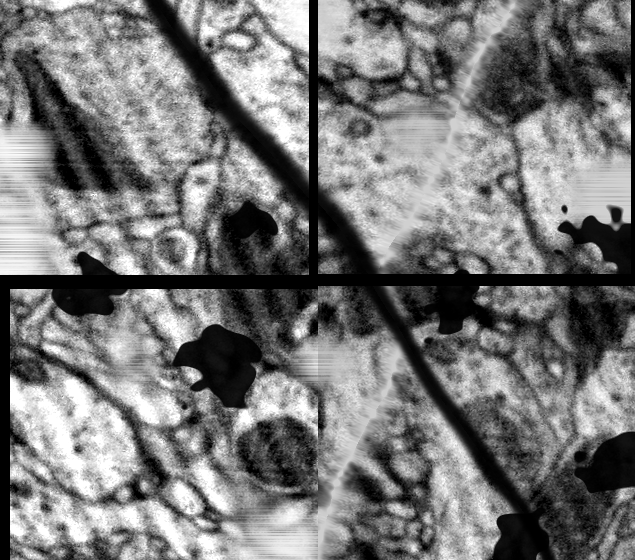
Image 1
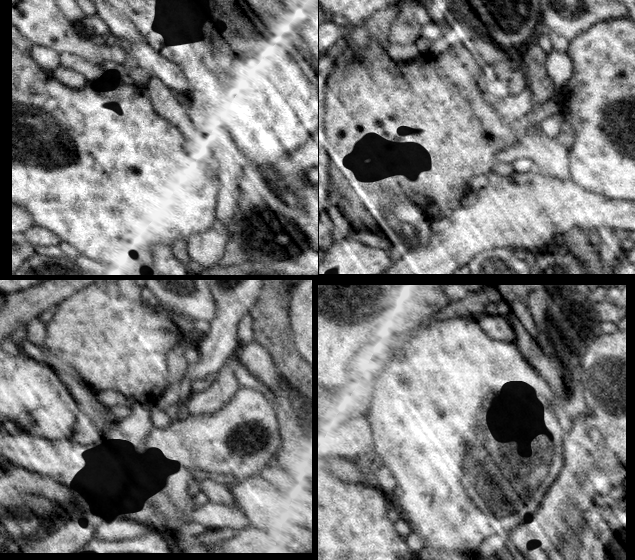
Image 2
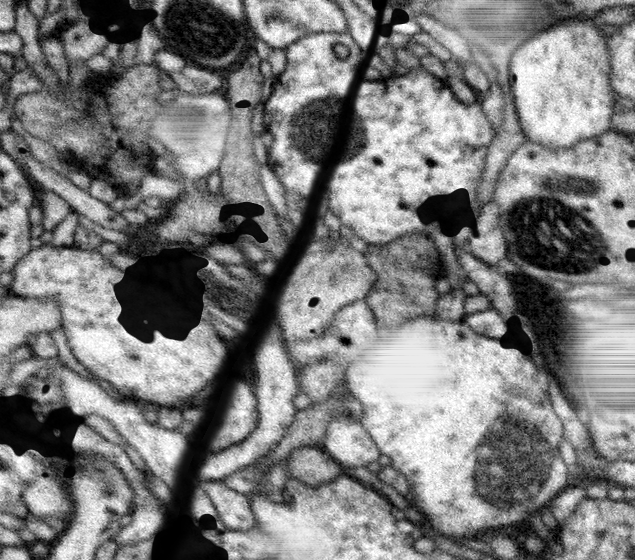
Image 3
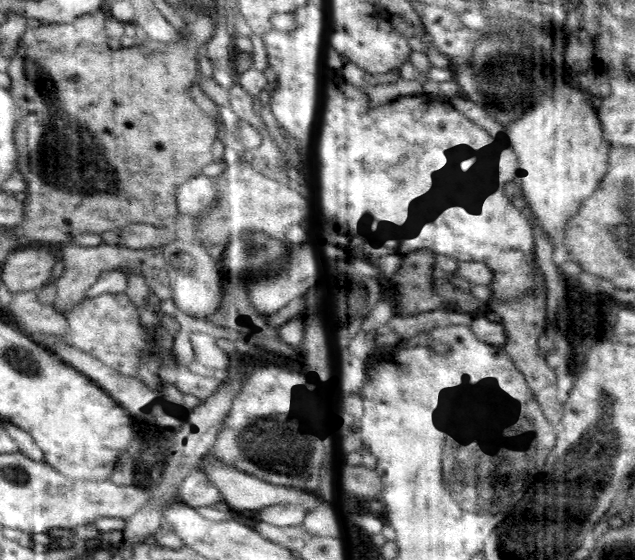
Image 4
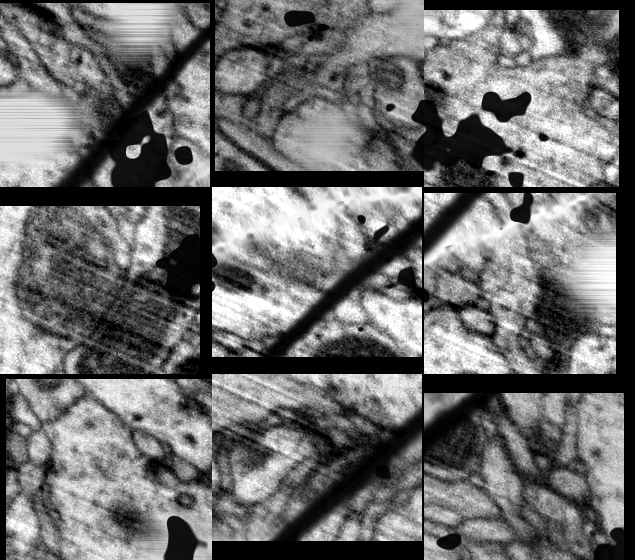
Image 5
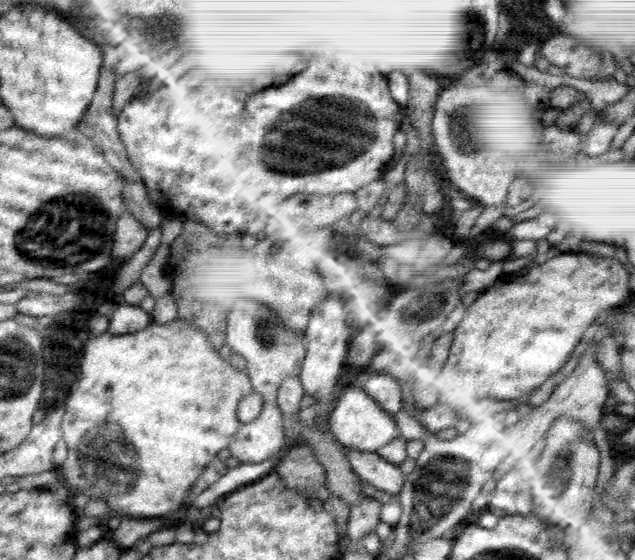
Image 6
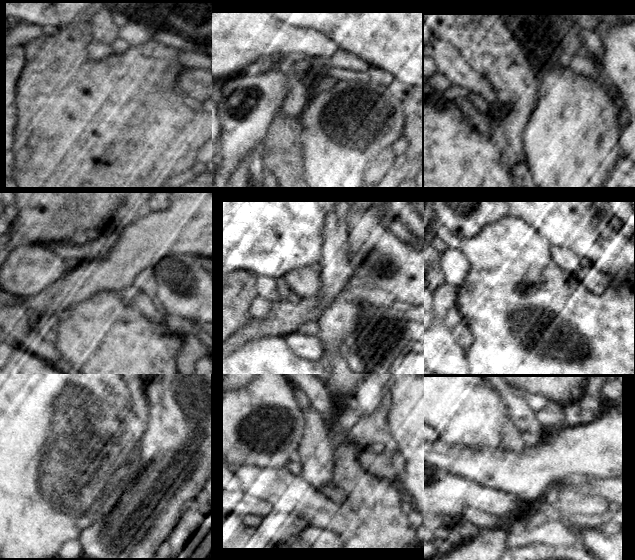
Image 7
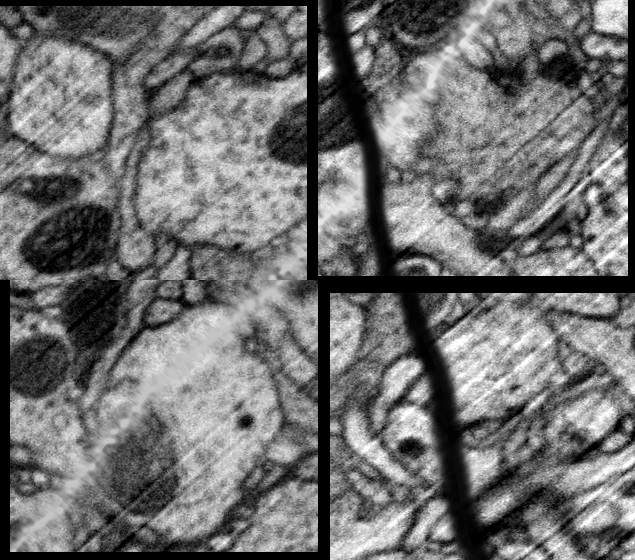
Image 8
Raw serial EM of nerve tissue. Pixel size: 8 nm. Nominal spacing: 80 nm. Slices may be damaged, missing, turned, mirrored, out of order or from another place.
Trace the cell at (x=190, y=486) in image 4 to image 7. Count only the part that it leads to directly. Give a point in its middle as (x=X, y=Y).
(x=614, y=490)

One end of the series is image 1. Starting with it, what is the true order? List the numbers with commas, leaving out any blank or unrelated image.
1, 4, 5, 7, 2, 8, 3, 6

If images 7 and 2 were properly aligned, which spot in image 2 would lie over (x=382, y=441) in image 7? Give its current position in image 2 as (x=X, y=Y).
(x=365, y=450)

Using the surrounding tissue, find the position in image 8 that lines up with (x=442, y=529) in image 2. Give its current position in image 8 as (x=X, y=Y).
(x=202, y=528)

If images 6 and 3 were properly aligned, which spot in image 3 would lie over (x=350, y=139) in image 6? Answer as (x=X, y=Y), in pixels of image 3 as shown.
(x=311, y=139)

